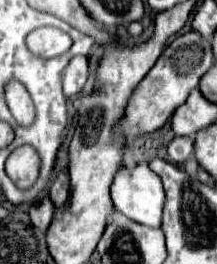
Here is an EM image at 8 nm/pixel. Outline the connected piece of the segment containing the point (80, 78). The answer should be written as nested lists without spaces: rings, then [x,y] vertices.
[[[75,55],[69,61],[69,65],[63,69],[61,81],[63,81],[65,97],[77,95],[87,81],[87,57],[85,55]]]

